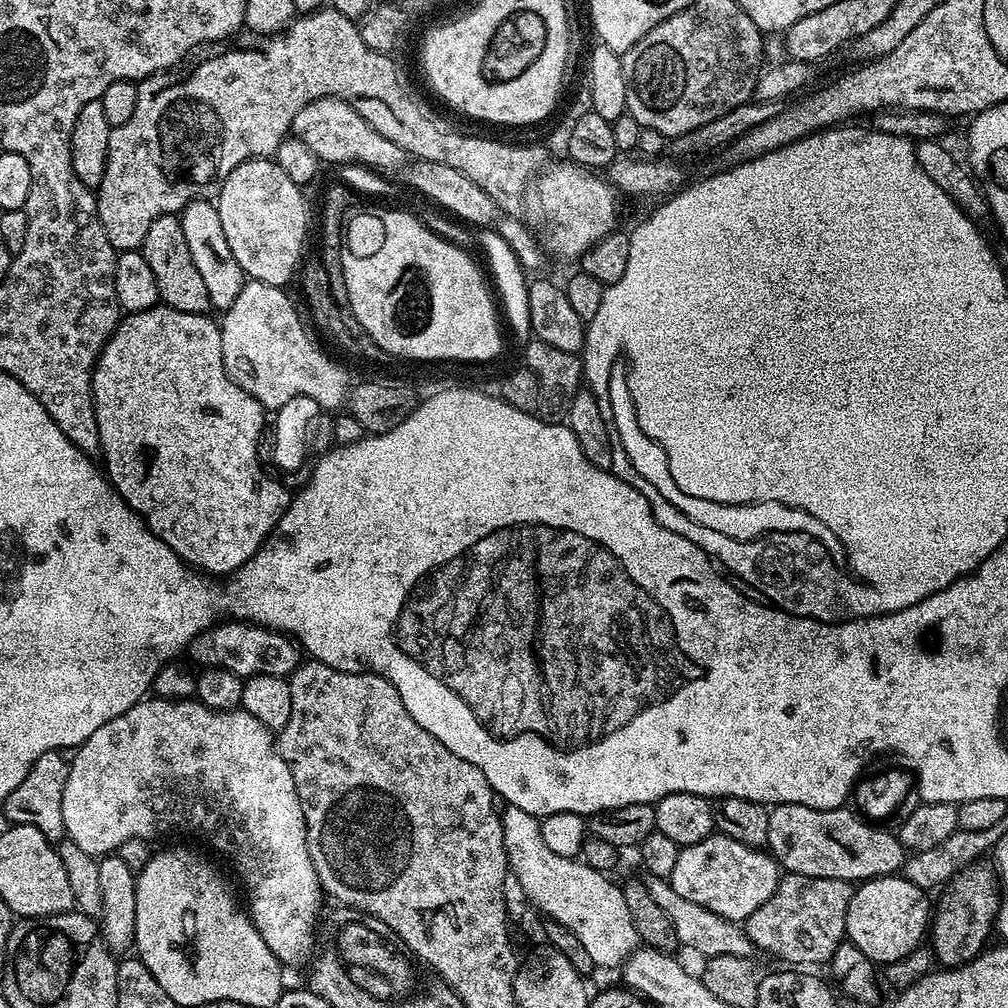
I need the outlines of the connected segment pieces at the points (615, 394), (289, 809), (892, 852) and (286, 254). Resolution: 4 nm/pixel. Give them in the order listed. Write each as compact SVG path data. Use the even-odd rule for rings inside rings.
M620 366L612 371L610 382L613 385L608 389L612 421L618 430L618 438L622 438L622 450L626 450L626 458L630 458L630 466L634 466L634 470L638 470L638 474L642 474L642 478L646 478L646 482L650 482L650 486L654 486L654 490L658 490L658 494L662 494L662 498L666 498L666 502L670 502L678 510L682 510L682 514L686 514L701 526L707 526L709 530L718 530L718 534L726 534L726 538L734 538L738 542L756 540L759 536L769 536L771 532L800 532L819 542L820 547L825 552L829 552L833 558L845 555L842 542L836 537L834 530L830 530L830 526L818 522L818 518L814 518L814 514L801 508L791 508L782 502L723 504L722 502L710 502L710 498L694 498L694 494L686 494L686 490L682 490L680 481L674 478L674 474L670 470L670 462L666 458L662 446L658 446L658 442L654 442L654 438L645 434L638 422L638 414L634 410L634 402L630 398L627 367Z
M145 698L139 704L130 706L130 710L126 710L126 714L118 714L118 718L110 718L110 722L106 722L106 726L98 726L98 730L94 730L94 734L90 734L90 738L86 738L86 742L82 742L79 748L71 753L70 763L68 766L68 777L66 778L66 786L62 790L62 822L67 839L74 842L74 846L79 846L81 850L86 850L86 854L103 858L109 854L115 853L126 842L131 840L146 840L155 842L159 836L168 836L171 832L181 832L184 836L197 836L204 844L209 844L216 852L221 852L226 859L232 863L234 871L240 875L240 880L244 883L244 892L248 895L248 904L246 900L246 911L251 916L254 926L258 930L258 934L262 934L262 940L266 942L266 946L270 946L270 950L274 950L276 957L280 959L281 965L289 966L288 964L304 964L307 965L314 955L314 949L318 944L318 921L321 919L322 911L320 912L320 903L326 900L326 893L320 886L320 879L314 870L314 862L310 862L310 850L306 842L306 818L302 818L302 806L298 802L298 790L294 786L294 774L290 774L290 766L286 766L286 762L280 757L277 741L274 739L273 733L268 731L266 726L262 726L262 722L258 722L258 718L254 718L254 714L246 714L239 707L229 708L208 708L201 704L195 698L189 699L161 699L161 698Z
M778 804L769 811L770 834L766 845L781 869L788 874L802 874L810 878L834 878L849 882L876 880L879 876L895 876L903 869L906 849L895 831L887 832L884 826L869 822L851 807L834 810L814 810L810 806Z
M272 158L242 162L233 170L230 178L226 178L214 203L218 210L218 218L222 218L222 231L226 234L226 242L230 242L230 250L234 258L238 258L238 266L242 266L248 280L284 288L291 282L295 272L297 275L305 255L304 239L308 236L308 204L300 192L303 192L301 185L290 182L282 166L278 166Z

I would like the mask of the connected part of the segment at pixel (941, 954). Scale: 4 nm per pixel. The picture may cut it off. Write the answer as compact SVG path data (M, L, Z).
M977 862L963 868L939 893L940 909L937 912L935 909L930 920L930 951L944 968L967 964L984 951L989 943L988 935L993 935L1002 889L996 885L997 873L993 869L992 873L986 865Z

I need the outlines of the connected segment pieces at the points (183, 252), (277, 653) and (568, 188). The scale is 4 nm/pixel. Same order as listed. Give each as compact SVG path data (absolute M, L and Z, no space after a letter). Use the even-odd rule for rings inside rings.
M179 215L159 216L146 230L146 238L142 245L146 263L154 274L154 282L158 282L158 294L167 307L183 312L193 312L199 316L213 311L210 293L202 282L202 274L194 267L194 258L190 258L190 246L186 246L186 238L182 231Z
M225 619L217 622L192 639L190 653L204 668L230 670L241 678L258 674L289 677L302 662L302 649L291 636L264 628L247 620Z
M564 158L561 164L551 164L539 173L534 184L536 200L544 215L542 247L549 257L561 256L564 260L575 261L588 252L590 246L617 231L622 196L616 191L615 184L583 164L568 158Z

